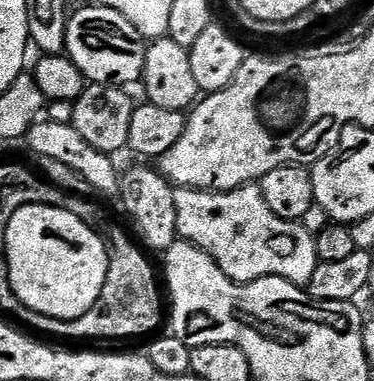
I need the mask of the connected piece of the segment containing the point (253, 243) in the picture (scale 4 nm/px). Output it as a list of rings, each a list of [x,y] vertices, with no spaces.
[[[260,185],[241,186],[238,190],[178,189],[175,196],[175,216],[178,235],[192,246],[207,252],[207,256],[211,256],[211,260],[215,260],[217,267],[233,282],[254,282],[260,278],[285,278],[289,282],[308,284],[317,267],[314,235],[305,231],[300,222],[288,222],[275,216],[275,212],[267,208],[267,200],[263,200]]]

